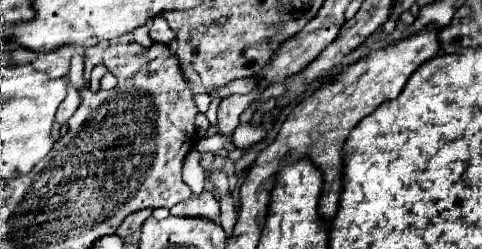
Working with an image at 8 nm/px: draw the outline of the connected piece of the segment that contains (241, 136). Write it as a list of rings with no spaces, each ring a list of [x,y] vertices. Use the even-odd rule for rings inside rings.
[[[252,122],[240,124],[240,126],[236,128],[236,132],[232,134],[232,142],[234,142],[234,146],[240,148],[240,150],[248,150],[248,148],[252,148],[254,144],[258,144],[258,142],[264,140],[264,138],[266,138],[266,130],[262,128],[262,124],[254,128]]]

